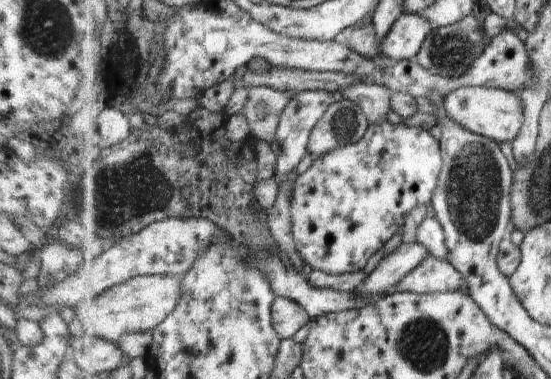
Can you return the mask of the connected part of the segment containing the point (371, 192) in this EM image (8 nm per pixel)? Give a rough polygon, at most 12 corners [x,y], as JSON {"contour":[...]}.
{"contour":[[370,125],[297,178],[295,245],[363,270],[430,206],[430,130]]}

